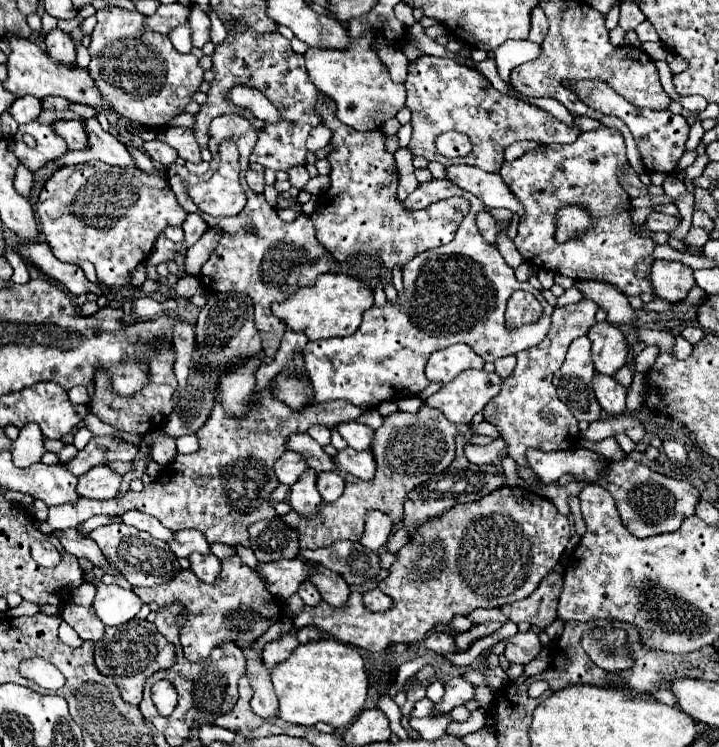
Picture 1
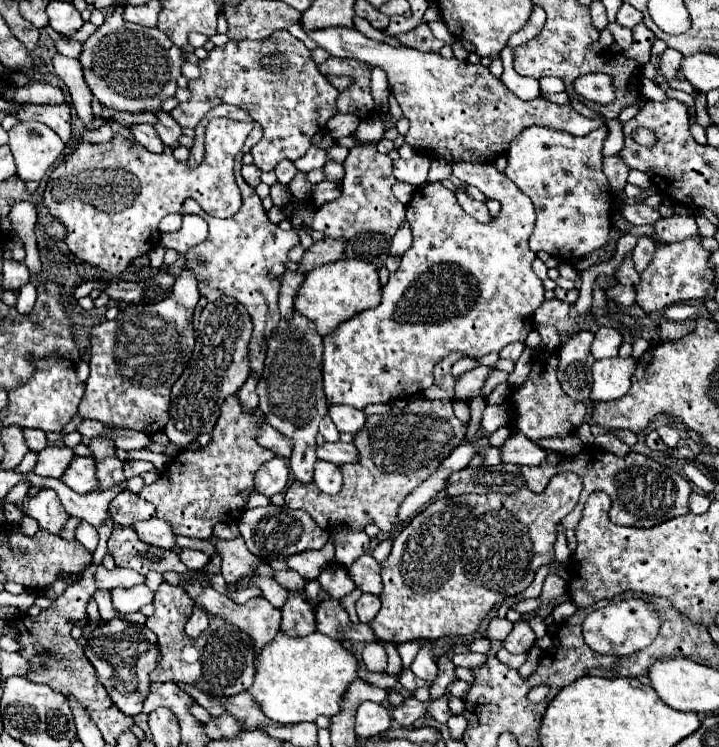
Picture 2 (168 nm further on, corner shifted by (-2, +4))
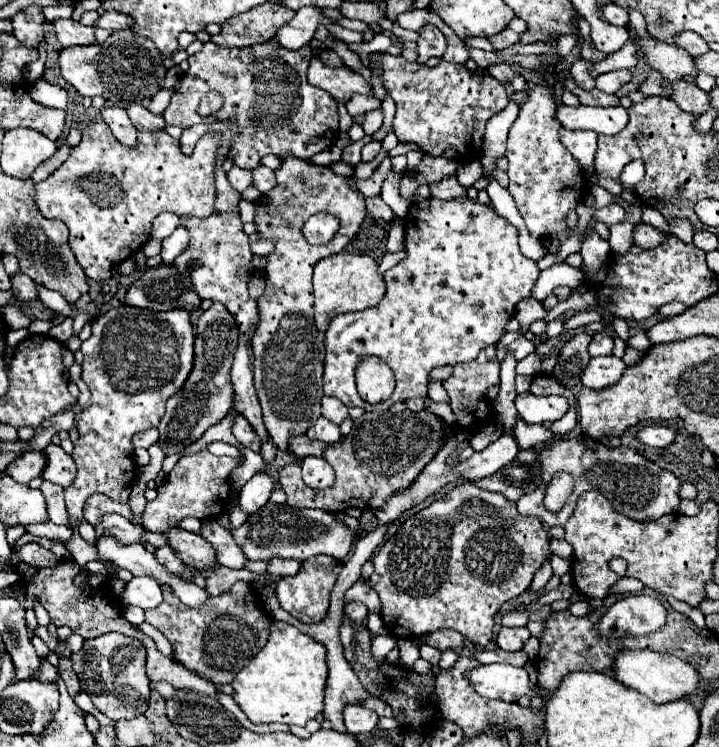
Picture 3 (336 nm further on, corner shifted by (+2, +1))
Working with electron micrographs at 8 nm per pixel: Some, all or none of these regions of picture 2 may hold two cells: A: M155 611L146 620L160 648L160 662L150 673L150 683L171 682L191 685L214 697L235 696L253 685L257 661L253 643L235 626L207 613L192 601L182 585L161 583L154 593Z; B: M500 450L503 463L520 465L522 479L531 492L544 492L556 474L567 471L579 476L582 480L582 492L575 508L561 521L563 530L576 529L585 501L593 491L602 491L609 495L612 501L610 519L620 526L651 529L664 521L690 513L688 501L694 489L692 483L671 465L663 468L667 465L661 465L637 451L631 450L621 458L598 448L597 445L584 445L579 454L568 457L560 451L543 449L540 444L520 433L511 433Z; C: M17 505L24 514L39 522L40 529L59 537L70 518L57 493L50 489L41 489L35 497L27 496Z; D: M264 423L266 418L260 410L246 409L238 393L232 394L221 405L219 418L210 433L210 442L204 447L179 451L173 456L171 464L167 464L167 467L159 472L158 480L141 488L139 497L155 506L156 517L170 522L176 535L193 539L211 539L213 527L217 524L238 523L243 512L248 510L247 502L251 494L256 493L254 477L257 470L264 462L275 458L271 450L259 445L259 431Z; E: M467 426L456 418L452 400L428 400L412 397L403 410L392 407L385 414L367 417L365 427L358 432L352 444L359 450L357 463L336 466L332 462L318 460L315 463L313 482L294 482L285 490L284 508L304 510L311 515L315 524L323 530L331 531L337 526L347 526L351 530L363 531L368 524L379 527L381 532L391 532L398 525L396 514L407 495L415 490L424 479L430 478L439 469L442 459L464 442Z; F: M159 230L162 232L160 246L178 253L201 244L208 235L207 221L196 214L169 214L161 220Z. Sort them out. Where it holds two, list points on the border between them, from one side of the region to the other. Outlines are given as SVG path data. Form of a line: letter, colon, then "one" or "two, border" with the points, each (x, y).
A: two, border (194, 602), (183, 626), (187, 636), (191, 639), (197, 637), (208, 625), (209, 615)
B: two, border (550, 451), (546, 459), (538, 465), (520, 465)
C: one
D: one
E: two, border (340, 467), (342, 485), (334, 495), (323, 492), (313, 481)
F: two, border (182, 215), (178, 230), (162, 234)

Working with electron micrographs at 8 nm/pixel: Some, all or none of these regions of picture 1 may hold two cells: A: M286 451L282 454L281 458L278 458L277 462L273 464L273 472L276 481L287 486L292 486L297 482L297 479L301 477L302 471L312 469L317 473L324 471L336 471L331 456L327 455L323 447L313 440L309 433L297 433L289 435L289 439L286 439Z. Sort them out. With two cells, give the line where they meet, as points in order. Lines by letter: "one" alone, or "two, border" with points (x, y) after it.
A: two, border (286, 451), (296, 452), (309, 468)

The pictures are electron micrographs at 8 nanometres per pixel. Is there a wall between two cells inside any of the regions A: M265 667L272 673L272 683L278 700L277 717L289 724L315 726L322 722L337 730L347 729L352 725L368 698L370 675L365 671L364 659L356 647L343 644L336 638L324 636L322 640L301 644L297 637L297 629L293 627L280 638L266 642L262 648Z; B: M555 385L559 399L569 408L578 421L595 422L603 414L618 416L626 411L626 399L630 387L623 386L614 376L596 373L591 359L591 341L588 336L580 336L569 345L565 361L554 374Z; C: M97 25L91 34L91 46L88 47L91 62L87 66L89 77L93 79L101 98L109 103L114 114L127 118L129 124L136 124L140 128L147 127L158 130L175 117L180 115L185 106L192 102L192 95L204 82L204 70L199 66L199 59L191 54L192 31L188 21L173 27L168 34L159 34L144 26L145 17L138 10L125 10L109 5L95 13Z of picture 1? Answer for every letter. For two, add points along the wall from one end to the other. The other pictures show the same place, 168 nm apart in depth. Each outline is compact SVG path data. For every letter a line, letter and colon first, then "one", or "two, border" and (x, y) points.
A: two, border (299, 642), (288, 656), (283, 661), (279, 661), (271, 671)
B: two, border (596, 373), (591, 379), (591, 387), (603, 413)
C: two, border (166, 34), (178, 51), (189, 53)

